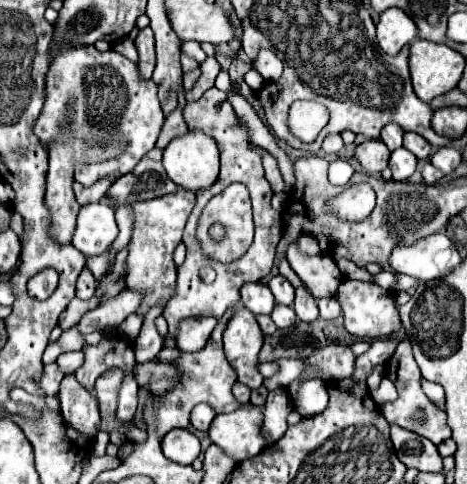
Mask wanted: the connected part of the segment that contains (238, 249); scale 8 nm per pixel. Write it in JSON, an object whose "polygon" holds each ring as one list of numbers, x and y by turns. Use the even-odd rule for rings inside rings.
{"polygon":[[233,183,229,185,223,193,219,193,217,197,213,197,207,207,203,209,203,215,199,219,199,241,201,241,201,247,203,251,207,251,207,255,215,261,235,261,239,259,247,247,252,243,252,230,254,230,252,205,249,201,249,191,241,185,241,183],[215,223,221,223,225,227,225,237,221,241,215,241,211,235,209,235,209,229,211,225]]}

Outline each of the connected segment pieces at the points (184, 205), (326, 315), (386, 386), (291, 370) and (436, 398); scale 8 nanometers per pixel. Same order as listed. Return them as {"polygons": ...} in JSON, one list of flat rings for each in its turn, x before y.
{"polygons":[[[177,191,173,195,163,195,151,201,135,201,135,205,131,205,135,213,135,221,129,243,125,289,143,291,145,299,137,313,145,313,155,303,167,303,175,293,177,267,173,263,173,251,181,243,181,235,193,205,195,205,195,193,191,191]],[[335,297,319,299,319,311,323,319,335,319,341,314,341,307]],[[383,377,381,383,379,383,379,387,377,387,375,391,369,391,369,393,371,393,371,397,373,397,373,401,375,401,377,405,383,405,383,403,389,403,389,401,395,401,395,399,397,399,395,385,393,385,393,381,389,381,387,377]],[[279,359,277,365,279,365,277,373,275,373,271,379,267,377,267,379,263,381,263,385,265,385,269,391,275,391,275,389,279,389,279,387,289,385,293,379,297,379,297,377,303,373,303,363,301,363,299,359]],[[423,381,423,391,429,397,433,403,438,405,444,405,445,403,445,392,440,384,433,383,430,381]]]}

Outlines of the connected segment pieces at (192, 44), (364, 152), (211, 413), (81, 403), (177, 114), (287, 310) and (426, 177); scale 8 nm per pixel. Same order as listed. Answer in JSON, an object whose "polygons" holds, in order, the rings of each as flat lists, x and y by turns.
{"polygons":[[[185,41,181,49,183,49,189,57,193,57,197,63,203,63,203,61,205,61,205,57,207,57,207,55,205,55,205,51,201,49,201,45,199,45,197,41]],[[371,139,355,147,355,159,361,163,363,171,371,175,379,175,389,167,389,155,391,151,379,139]],[[199,403,195,405,195,409,191,411,191,425,199,431,207,431,211,421,215,417,215,409,211,409,207,403]],[[65,375,65,379,61,381,59,401,65,421,73,425,77,431,93,437,101,419,97,399,87,389,83,389,75,375]],[[177,109,177,111,171,113,171,117,165,119,165,125,163,125,163,129,161,129,161,135,159,135,155,147,165,149,165,145,167,145,173,137,177,137,177,135,181,135,181,133,185,133,185,131,187,131,187,123,185,123,185,119,183,119,181,109]],[[277,303,275,309,273,309,273,313,271,313,271,319,275,321,275,325,279,329,285,329,285,327,291,327,297,321,297,315,295,315,295,311,291,307]],[[425,161,421,175,423,175,423,181,425,181,427,185,435,185,435,183,437,183,437,181,443,177,443,173,441,173,439,169,435,169,435,167,433,167,429,161]]]}

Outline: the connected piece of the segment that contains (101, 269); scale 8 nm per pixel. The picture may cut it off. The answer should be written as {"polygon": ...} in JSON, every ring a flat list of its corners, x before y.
{"polygon":[[103,253,103,255,97,255,97,257,87,257,87,269,95,275,95,277,101,277,103,273,105,273,105,269,107,269,107,265,105,265,105,261,107,261,107,253]]}

